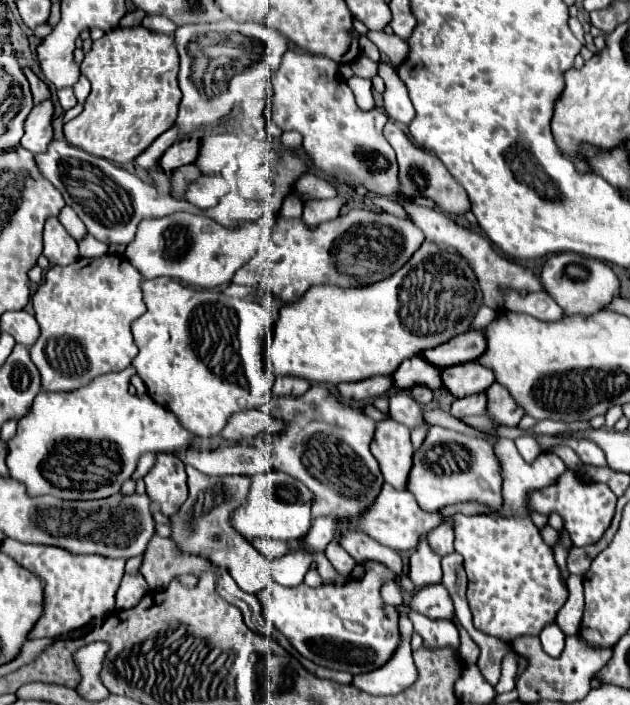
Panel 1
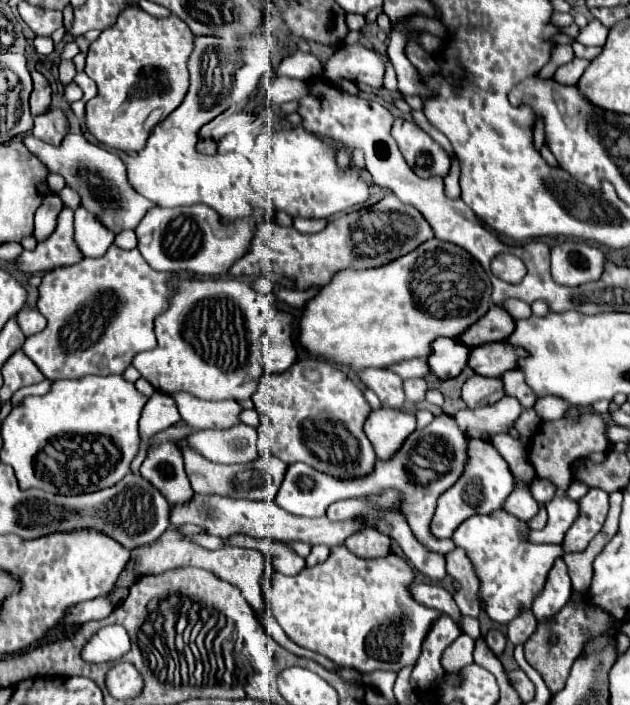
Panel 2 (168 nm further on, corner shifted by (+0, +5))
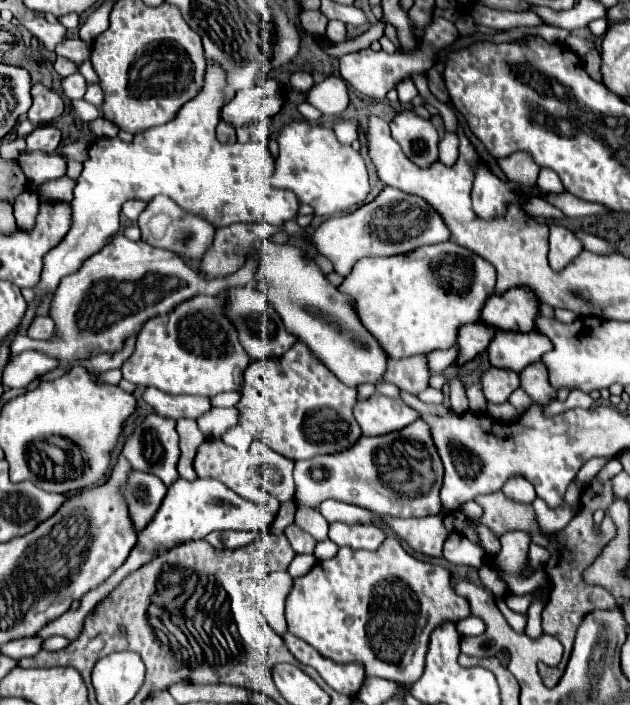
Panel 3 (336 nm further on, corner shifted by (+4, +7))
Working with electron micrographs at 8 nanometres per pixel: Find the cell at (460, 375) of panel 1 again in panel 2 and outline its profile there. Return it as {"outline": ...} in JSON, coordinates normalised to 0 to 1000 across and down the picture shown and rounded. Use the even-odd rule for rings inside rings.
{"outline":[[[802,482],[798,485],[779,485],[773,491],[757,491],[744,502],[744,519],[763,530],[763,533],[779,533],[792,536],[805,525],[814,525],[824,513],[824,508],[833,508],[837,499],[808,491]]]}

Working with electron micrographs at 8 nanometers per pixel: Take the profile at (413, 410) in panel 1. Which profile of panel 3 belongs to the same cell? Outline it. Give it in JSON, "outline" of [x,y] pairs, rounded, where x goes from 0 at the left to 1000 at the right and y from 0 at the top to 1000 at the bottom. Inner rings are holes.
{"outline":[[[417,340],[402,360],[408,360],[414,369],[411,386],[427,403],[424,423],[430,426],[430,434],[443,440],[456,471],[484,485],[544,545],[567,550],[573,545],[595,548],[608,542],[614,505],[595,479],[589,479],[589,474],[576,465],[576,460],[570,460],[570,451],[560,445],[554,420],[538,417],[535,409],[516,397],[513,386],[490,366],[484,366],[475,352],[459,346],[440,349],[427,340]]]}

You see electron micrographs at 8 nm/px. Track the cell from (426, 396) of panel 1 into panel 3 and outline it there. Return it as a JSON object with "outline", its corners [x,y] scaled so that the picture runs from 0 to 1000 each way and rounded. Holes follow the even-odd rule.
{"outline":[[[652,505],[640,511],[617,511],[608,539],[662,562],[681,548],[678,545],[681,533],[684,530],[681,530],[675,505]]]}

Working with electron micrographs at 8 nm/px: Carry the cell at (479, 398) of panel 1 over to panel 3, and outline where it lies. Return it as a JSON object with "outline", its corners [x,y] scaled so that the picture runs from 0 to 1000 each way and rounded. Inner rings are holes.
{"outline":[[[776,522],[773,528],[763,530],[760,536],[767,562],[773,570],[783,573],[798,573],[805,570],[805,562],[824,550],[824,530],[811,525],[795,525],[795,522]]]}

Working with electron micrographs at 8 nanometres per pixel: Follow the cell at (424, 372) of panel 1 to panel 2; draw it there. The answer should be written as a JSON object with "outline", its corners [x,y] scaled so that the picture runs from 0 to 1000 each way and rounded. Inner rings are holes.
{"outline":[[[694,479],[687,485],[687,502],[678,508],[684,528],[694,530],[700,539],[722,536],[741,519],[741,502],[748,499],[744,491],[732,488],[729,479]]]}

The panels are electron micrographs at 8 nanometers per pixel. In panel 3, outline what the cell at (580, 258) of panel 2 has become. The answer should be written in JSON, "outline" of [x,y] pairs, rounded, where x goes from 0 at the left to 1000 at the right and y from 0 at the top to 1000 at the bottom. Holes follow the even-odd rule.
{"outline":[[[875,321],[871,326],[871,377],[890,386],[925,357],[925,343],[894,321]]]}

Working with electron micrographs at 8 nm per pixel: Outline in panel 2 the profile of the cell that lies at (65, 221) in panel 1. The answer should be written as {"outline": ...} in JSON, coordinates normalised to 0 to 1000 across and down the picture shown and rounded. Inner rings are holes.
{"outline":[[[103,264],[103,267],[94,272],[94,278],[100,281],[103,292],[110,292],[110,295],[116,295],[116,298],[125,292],[125,275],[119,275],[119,270],[113,270],[110,264]]]}

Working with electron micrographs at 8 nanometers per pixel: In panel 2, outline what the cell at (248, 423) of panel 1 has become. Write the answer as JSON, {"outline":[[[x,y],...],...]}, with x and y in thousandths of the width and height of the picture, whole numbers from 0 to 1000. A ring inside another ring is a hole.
{"outline":[[[284,556],[271,559],[278,567],[284,587],[294,601],[325,610],[325,607],[367,607],[379,601],[379,573],[373,567],[354,567],[354,570],[335,570],[306,565],[306,559]]]}

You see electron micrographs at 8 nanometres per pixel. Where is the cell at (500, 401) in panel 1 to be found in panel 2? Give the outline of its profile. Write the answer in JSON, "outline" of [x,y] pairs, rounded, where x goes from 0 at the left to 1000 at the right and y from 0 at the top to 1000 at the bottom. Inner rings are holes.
{"outline":[[[811,525],[798,530],[798,542],[808,562],[817,562],[827,570],[827,576],[846,579],[846,573],[852,570],[852,559],[843,553],[843,548],[837,548],[827,525]]]}

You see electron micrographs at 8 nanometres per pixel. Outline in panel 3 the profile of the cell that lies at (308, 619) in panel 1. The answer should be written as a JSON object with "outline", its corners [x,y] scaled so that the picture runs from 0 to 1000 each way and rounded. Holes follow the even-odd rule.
{"outline":[[[614,760],[595,783],[538,777],[535,789],[503,797],[484,817],[468,820],[452,851],[459,896],[494,913],[510,930],[525,933],[529,939],[570,939],[583,959],[602,959],[652,973],[671,956],[684,896],[703,882],[729,882],[744,871],[741,851],[729,848],[713,828],[713,811],[700,803],[656,791],[624,760]]]}

